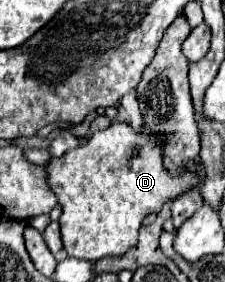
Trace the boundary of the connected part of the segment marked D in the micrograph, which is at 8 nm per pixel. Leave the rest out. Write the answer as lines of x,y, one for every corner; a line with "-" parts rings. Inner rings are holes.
112,121
108,129
104,131
96,131
88,143
82,143
80,147
74,147
74,149
68,149
62,157
50,157
48,165
44,167
46,169
46,183
48,187
52,189
52,193
56,195
58,203
62,205
62,215
60,215
60,233
62,233
62,249
66,251
68,257
76,257
76,259
86,259
86,261
98,261
98,259
104,259
104,257
116,257
120,253
126,253
128,247
134,245
136,241
136,233
140,229
140,223
142,219
148,215
148,213
158,213
162,209
162,205
166,201
170,201
176,193
182,193
184,189
192,189
192,179
196,181
196,177
192,177
192,173
182,173
180,177
168,177
168,171
164,169
162,165
162,157
160,157
160,145
156,145
156,141
150,137
144,137
140,133
136,133
128,123
120,123
120,121

